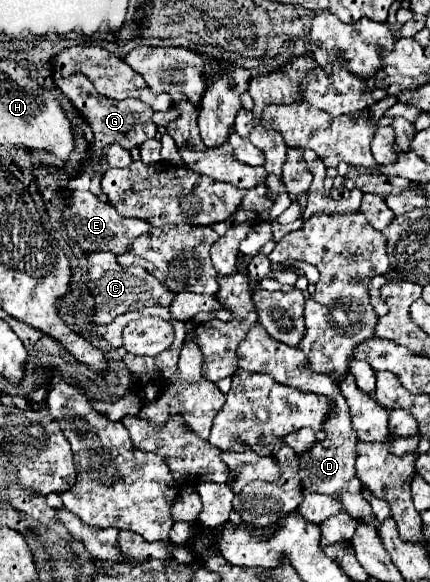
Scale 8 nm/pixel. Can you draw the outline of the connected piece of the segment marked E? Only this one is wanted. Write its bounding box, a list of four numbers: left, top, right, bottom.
[61,191,151,255]

